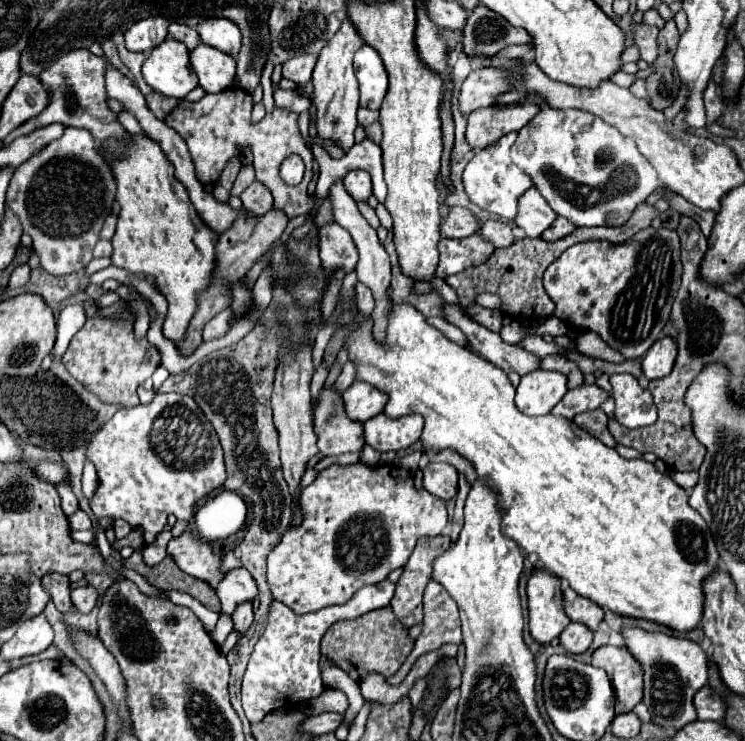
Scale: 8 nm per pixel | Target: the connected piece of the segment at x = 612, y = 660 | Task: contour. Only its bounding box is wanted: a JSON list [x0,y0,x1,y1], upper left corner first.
[592,646,642,714]

